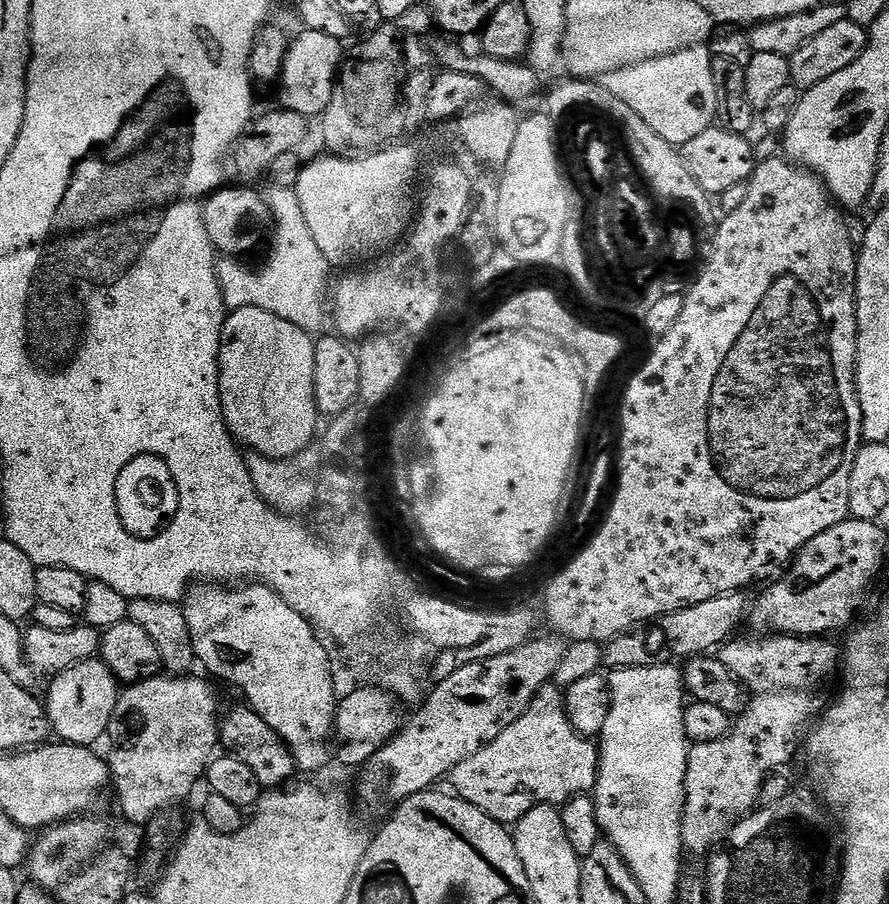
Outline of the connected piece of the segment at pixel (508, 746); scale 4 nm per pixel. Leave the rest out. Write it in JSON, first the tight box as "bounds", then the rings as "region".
{"bounds":[450,692,600,825],"region":[[[541,692],[514,723],[506,726],[506,730],[494,738],[494,742],[484,745],[478,754],[466,758],[466,762],[462,762],[450,774],[451,791],[455,795],[502,825],[515,825],[537,804],[563,806],[576,796],[591,793],[596,787],[596,777],[600,770],[597,745],[589,737],[576,732],[568,720],[565,705],[559,699],[556,701],[550,692]]]}

